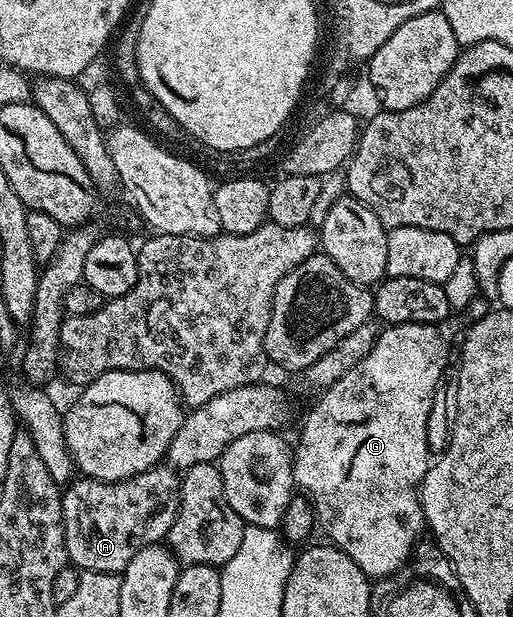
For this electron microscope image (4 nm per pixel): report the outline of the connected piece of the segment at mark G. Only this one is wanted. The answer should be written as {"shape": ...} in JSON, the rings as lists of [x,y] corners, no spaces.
{"shape":[[[403,323],[402,325],[390,325],[382,328],[377,335],[377,341],[373,350],[351,367],[339,383],[335,383],[330,389],[325,390],[316,398],[313,410],[305,417],[301,425],[301,442],[293,449],[293,483],[294,486],[308,499],[313,507],[313,516],[316,524],[326,533],[328,540],[342,549],[371,579],[377,577],[389,577],[396,569],[405,565],[405,560],[412,558],[415,553],[415,546],[426,528],[425,517],[421,513],[421,484],[427,475],[431,464],[429,457],[429,412],[433,409],[433,396],[437,393],[437,384],[445,373],[445,360],[449,357],[449,345],[441,338],[442,330],[436,325],[420,325],[419,323]]]}

